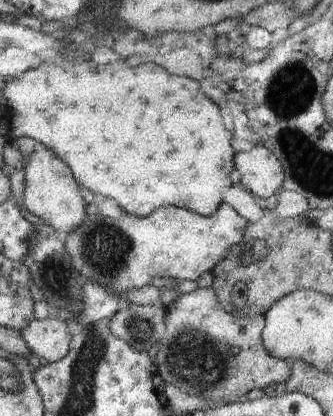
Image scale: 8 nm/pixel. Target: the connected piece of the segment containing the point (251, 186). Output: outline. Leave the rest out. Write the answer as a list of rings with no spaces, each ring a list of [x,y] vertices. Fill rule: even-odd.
[[[262,145],[237,153],[236,169],[243,188],[260,199],[281,191],[286,178],[279,156]]]

